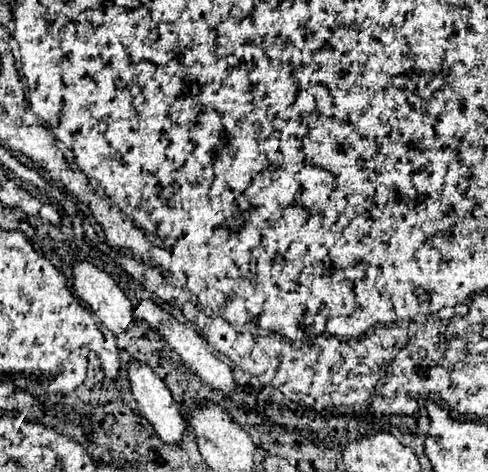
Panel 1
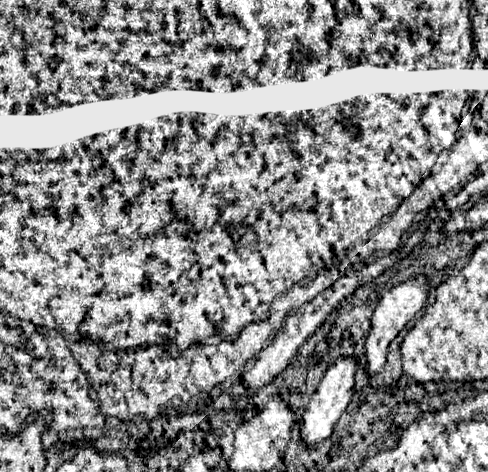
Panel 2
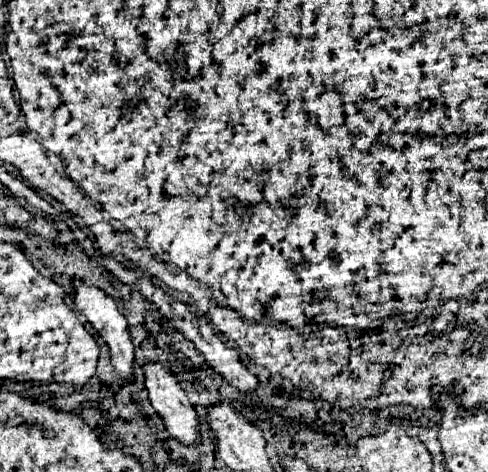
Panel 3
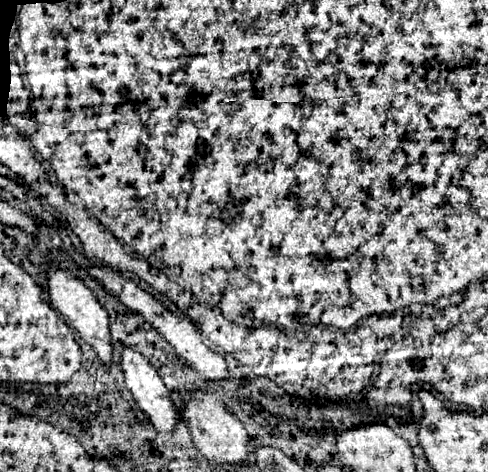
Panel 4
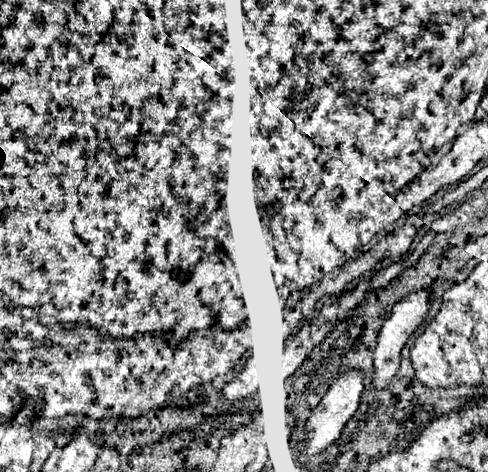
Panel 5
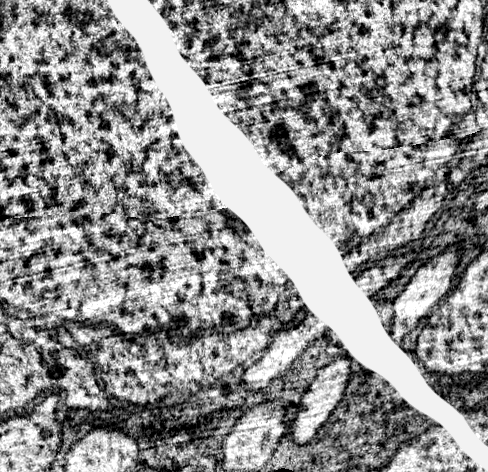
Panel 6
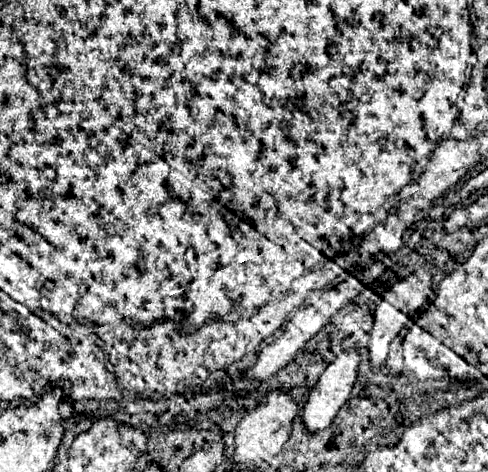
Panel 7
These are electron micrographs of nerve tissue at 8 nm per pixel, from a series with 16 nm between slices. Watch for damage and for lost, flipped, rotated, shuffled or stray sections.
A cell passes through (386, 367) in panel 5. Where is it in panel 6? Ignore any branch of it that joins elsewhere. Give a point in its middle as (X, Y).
(432, 283)

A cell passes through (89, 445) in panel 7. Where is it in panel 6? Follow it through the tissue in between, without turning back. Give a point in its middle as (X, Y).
(93, 469)

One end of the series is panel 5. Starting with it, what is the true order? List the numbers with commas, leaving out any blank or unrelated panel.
5, 3, 2, 7, 1, 4, 6

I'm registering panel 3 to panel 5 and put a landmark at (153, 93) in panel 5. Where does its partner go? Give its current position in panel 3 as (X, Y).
(330, 85)

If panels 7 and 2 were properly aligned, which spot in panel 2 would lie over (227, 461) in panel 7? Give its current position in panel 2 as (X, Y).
(226, 464)

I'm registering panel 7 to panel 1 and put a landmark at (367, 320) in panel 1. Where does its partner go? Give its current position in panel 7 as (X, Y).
(100, 315)

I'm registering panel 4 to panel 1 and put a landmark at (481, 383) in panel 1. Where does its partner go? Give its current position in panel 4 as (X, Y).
(476, 374)

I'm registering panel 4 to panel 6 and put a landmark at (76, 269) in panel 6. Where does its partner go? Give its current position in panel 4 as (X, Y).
(391, 257)

